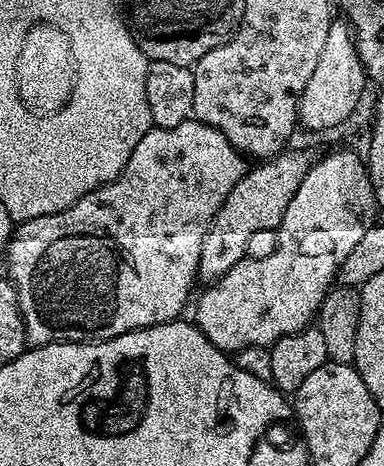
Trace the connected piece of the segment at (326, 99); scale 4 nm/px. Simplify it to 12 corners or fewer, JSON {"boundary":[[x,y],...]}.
{"boundary":[[332,23],[300,91],[299,123],[346,123],[368,83],[353,29]]}

